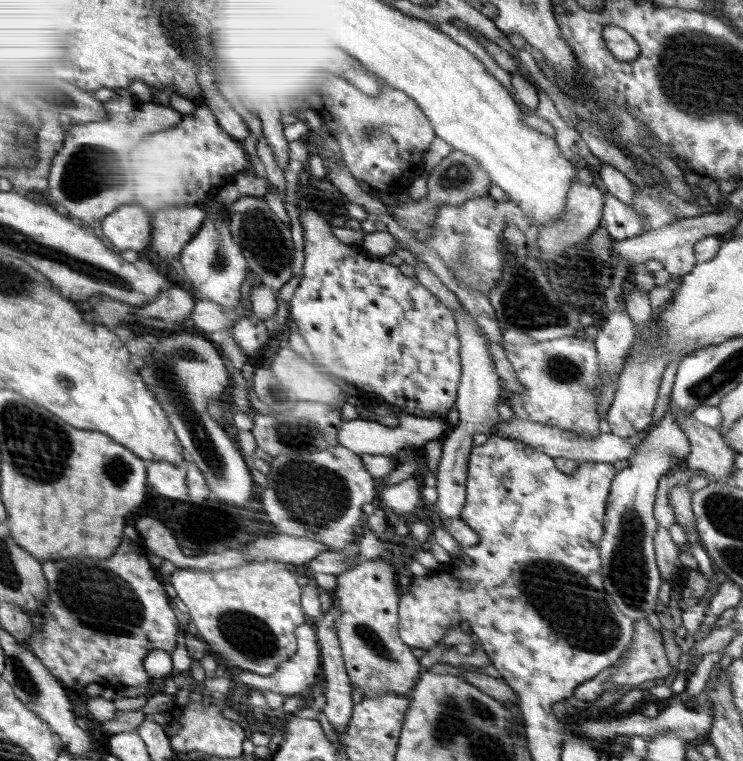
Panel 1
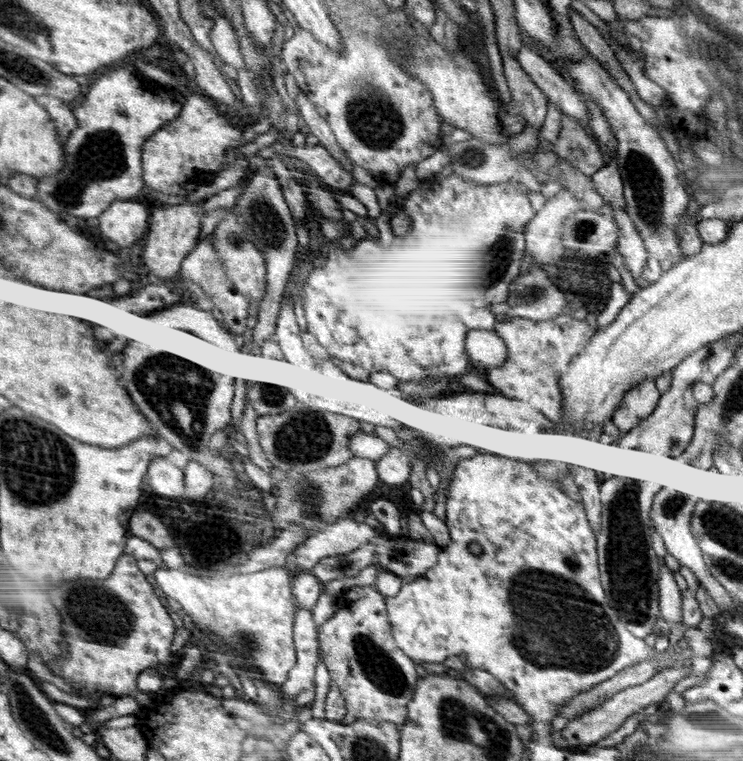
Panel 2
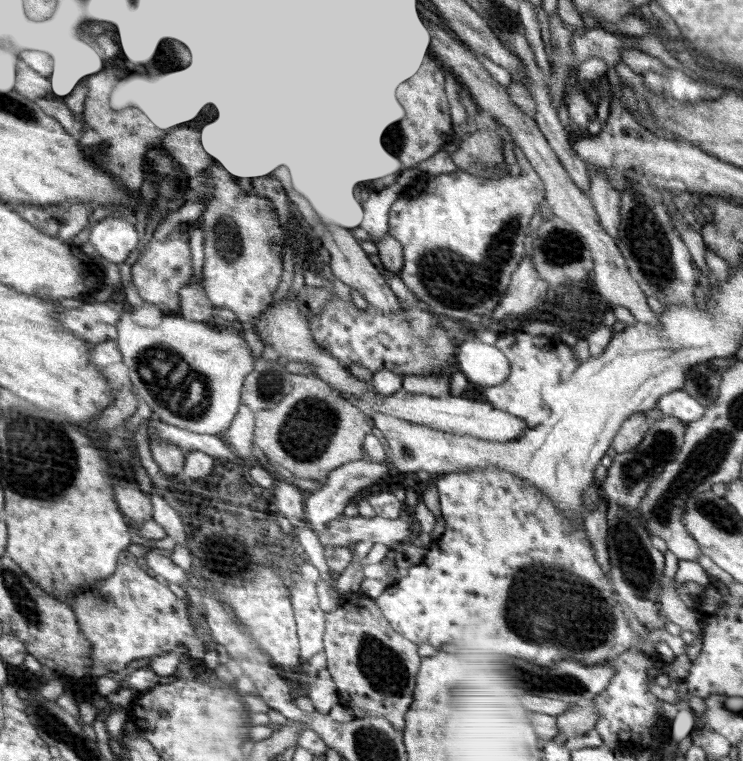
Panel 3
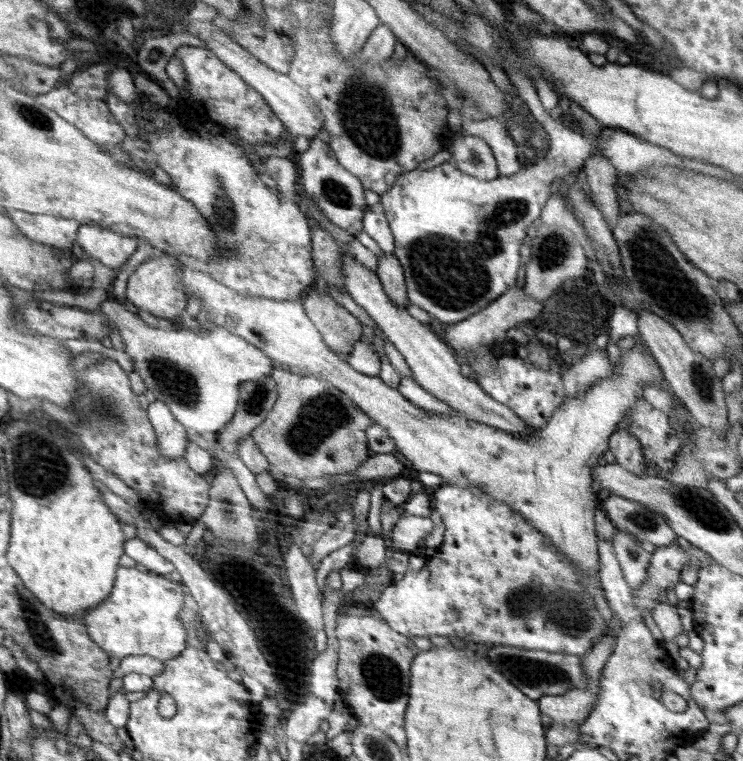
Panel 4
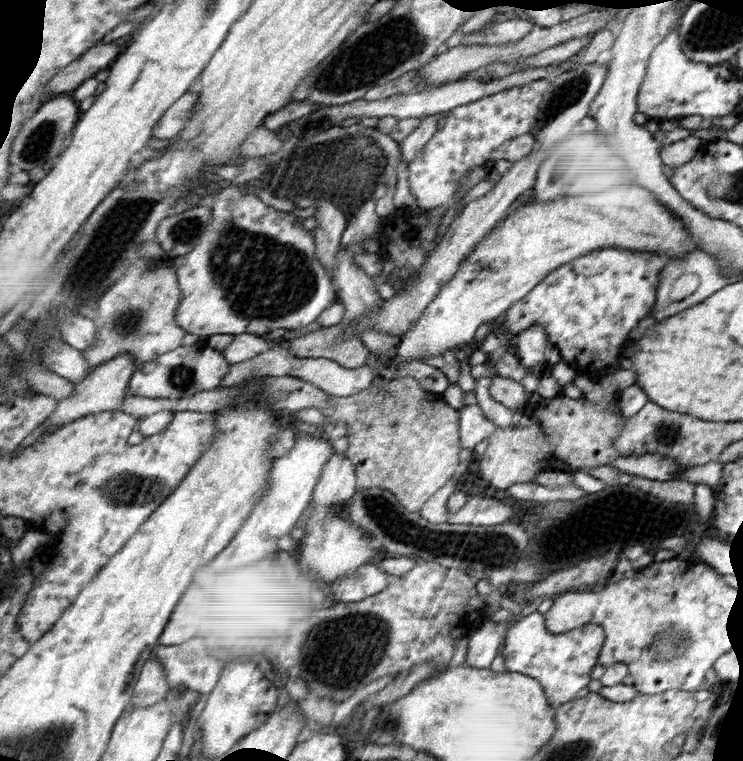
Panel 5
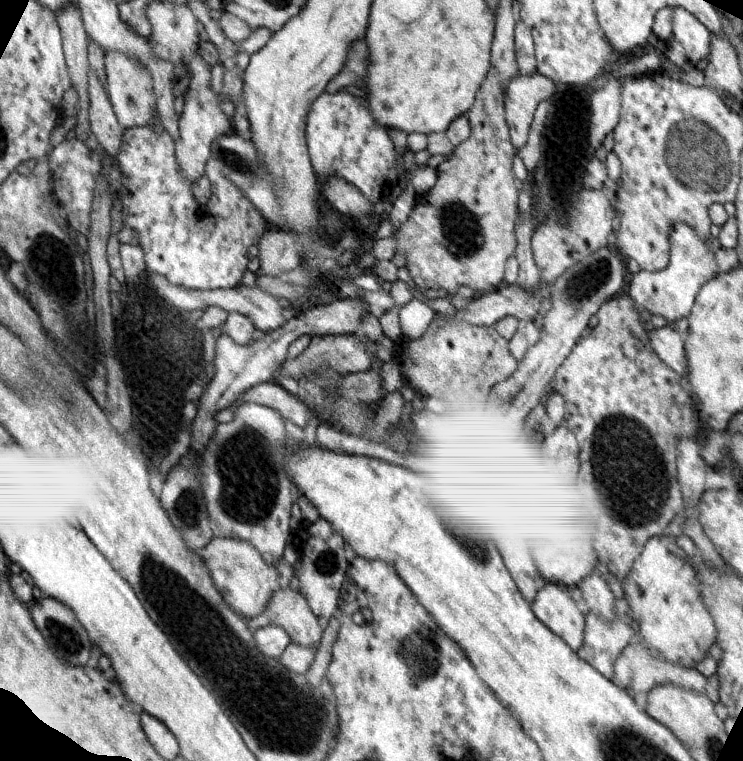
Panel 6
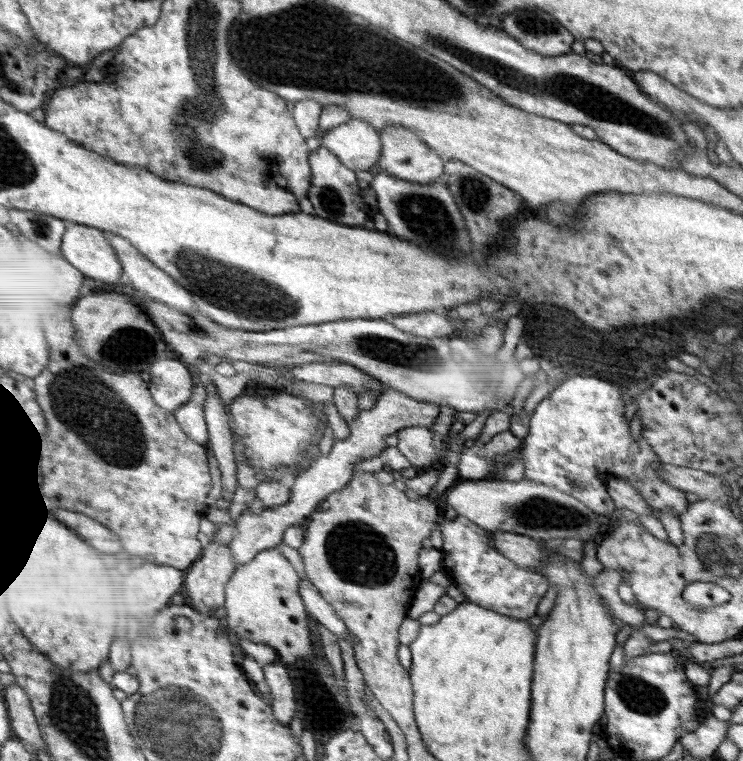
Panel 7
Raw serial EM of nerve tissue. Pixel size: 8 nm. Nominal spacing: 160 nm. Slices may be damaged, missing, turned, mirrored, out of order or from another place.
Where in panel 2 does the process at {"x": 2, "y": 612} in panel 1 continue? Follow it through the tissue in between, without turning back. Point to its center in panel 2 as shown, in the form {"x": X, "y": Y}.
{"x": 11, "y": 650}

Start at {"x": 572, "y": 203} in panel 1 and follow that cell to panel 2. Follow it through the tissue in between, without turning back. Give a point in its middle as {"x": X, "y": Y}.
{"x": 545, "y": 231}

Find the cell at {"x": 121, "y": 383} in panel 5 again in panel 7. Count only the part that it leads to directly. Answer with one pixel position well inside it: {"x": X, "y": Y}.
{"x": 356, "y": 143}

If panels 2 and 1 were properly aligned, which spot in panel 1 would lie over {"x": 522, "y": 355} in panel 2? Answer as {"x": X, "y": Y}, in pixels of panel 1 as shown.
{"x": 519, "y": 369}

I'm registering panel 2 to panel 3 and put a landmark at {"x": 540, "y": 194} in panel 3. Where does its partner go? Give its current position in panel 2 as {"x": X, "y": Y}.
{"x": 543, "y": 182}

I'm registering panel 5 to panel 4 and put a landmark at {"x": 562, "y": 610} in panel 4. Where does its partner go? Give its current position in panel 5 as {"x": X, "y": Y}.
{"x": 637, "y": 244}

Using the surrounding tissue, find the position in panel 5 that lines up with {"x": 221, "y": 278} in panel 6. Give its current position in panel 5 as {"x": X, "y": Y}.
{"x": 435, "y": 210}

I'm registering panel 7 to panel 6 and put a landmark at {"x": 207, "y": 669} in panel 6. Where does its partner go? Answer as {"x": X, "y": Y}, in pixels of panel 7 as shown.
{"x": 392, "y": 49}

